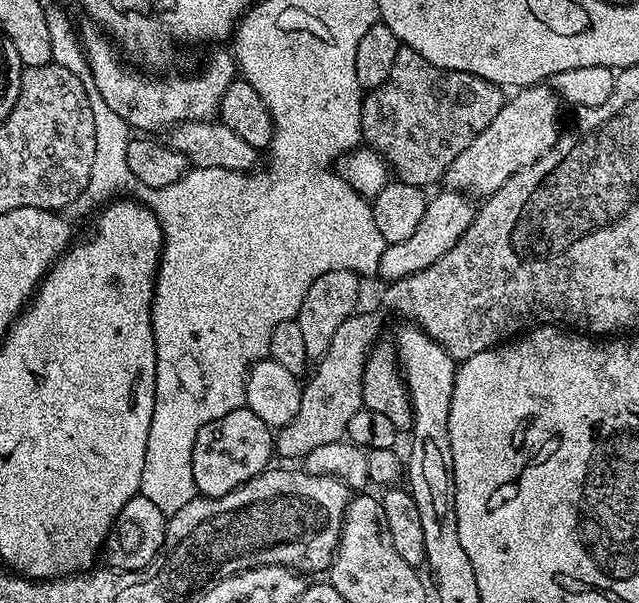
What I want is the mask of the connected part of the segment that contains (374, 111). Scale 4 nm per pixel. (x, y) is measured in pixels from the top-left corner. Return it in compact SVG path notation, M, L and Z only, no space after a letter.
M405 46L399 47L396 54L396 63L392 65L392 74L388 74L388 82L384 82L379 88L371 88L362 97L362 113L360 114L360 126L362 127L362 138L365 147L371 148L372 151L382 155L386 161L389 171L393 173L399 180L403 180L406 184L411 184L420 189L425 189L426 184L434 184L443 179L448 170L448 166L452 166L452 162L456 162L456 157L468 150L468 146L472 146L472 142L476 138L476 134L480 134L480 130L488 130L488 122L492 122L492 118L496 118L496 114L500 114L504 103L503 85L493 84L484 78L480 78L476 74L468 74L460 70L448 70L440 66L432 66L432 62L428 62L428 58L424 58L420 54L416 54L416 50Z

